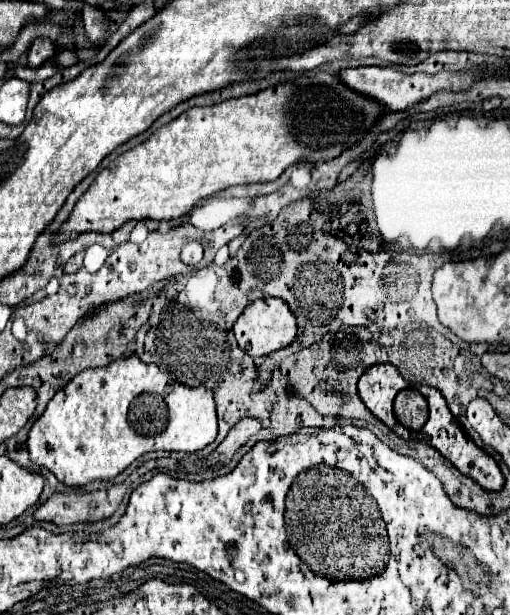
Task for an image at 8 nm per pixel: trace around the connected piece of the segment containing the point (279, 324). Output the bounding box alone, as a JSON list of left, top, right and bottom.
[234,297,298,357]

